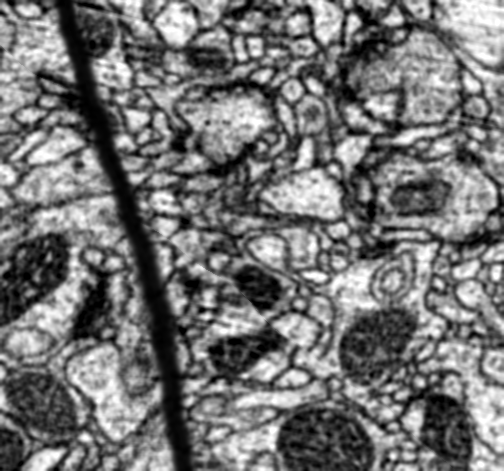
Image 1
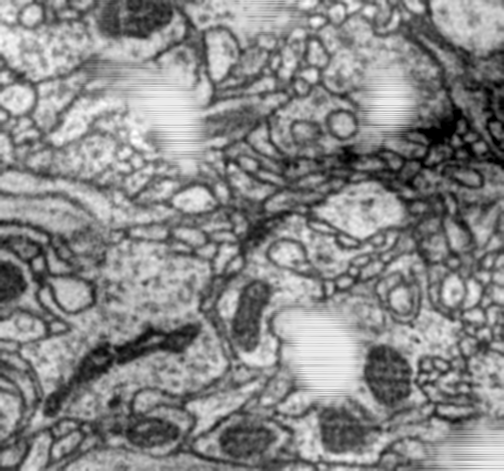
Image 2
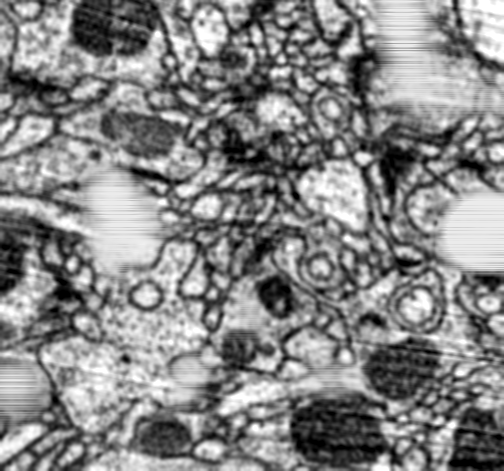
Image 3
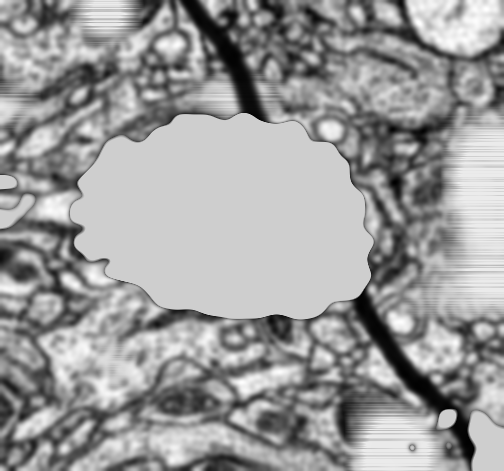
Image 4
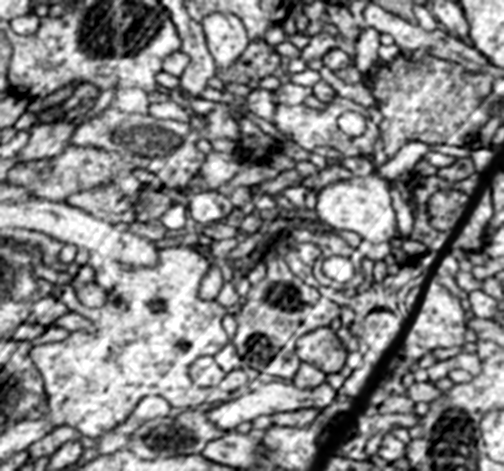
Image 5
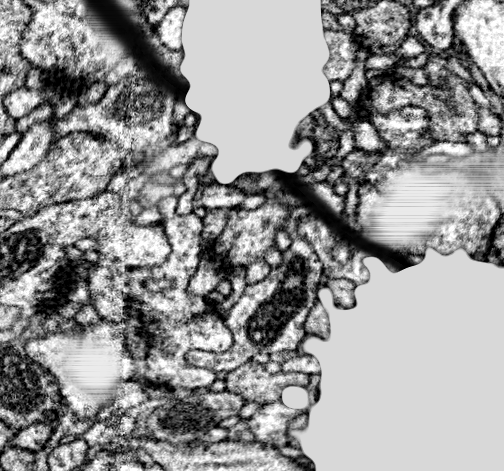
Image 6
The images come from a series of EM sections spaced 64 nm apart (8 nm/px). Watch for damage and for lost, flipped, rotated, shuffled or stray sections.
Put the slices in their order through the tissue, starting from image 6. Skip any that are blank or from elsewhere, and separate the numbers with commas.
6, 1, 3, 5, 4, 2

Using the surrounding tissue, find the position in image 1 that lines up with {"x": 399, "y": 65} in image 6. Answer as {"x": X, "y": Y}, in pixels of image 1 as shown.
{"x": 387, "y": 38}

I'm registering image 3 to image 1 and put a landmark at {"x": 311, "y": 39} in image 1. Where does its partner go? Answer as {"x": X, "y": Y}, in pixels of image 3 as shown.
{"x": 324, "y": 44}

